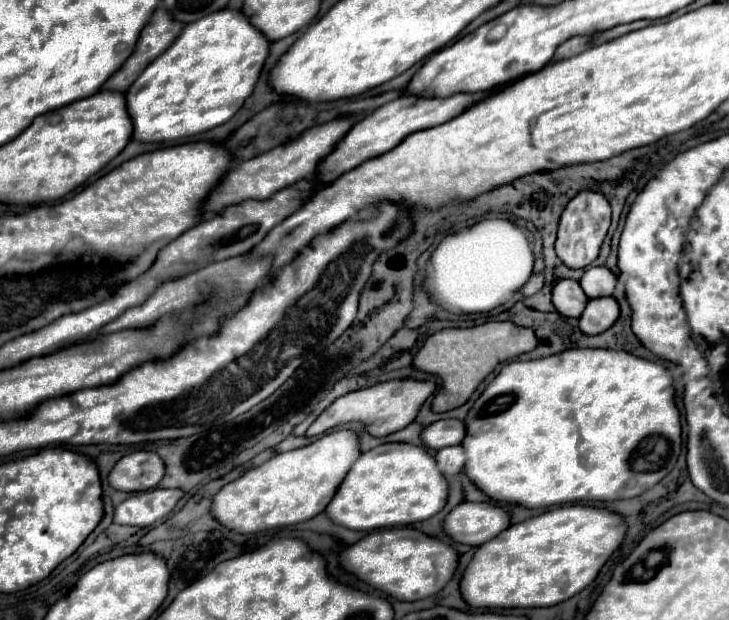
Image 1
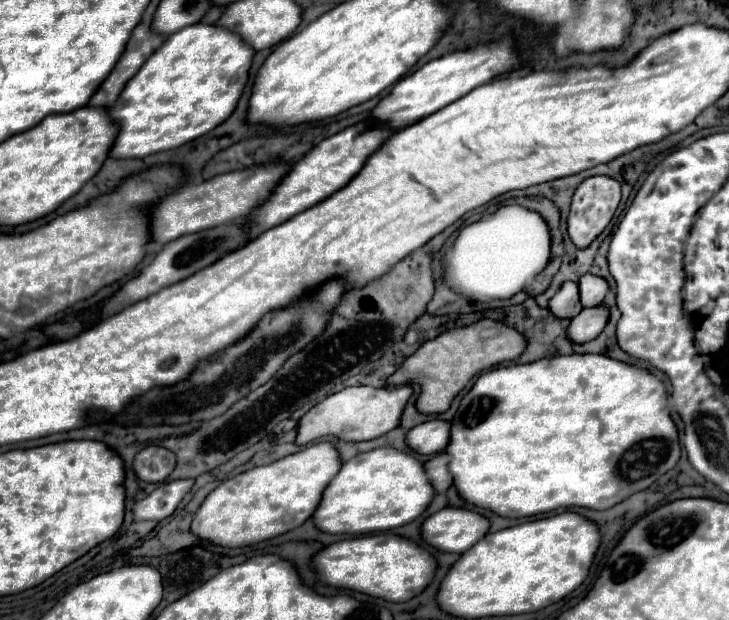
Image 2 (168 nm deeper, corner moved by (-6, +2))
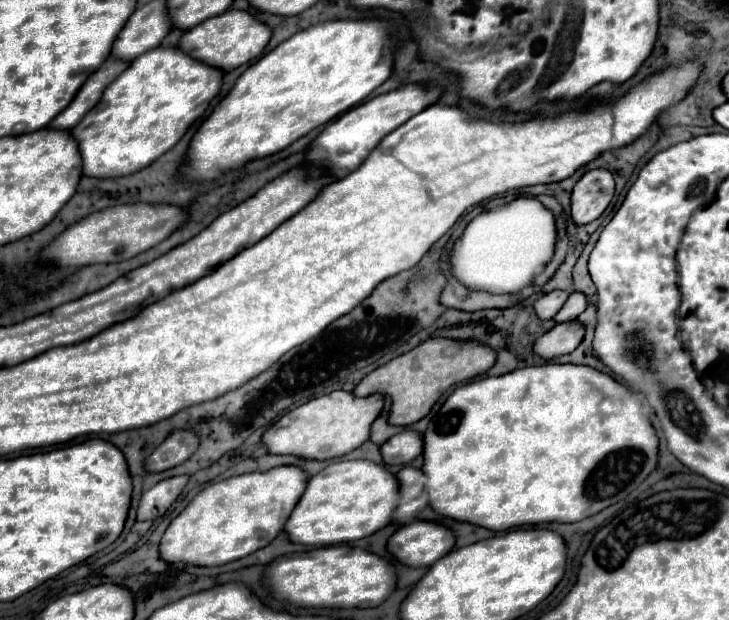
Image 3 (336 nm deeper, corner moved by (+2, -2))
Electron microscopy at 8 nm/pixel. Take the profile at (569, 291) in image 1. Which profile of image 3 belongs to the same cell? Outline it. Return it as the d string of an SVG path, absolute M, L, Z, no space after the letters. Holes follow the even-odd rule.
M554 290L550 294L542 294L534 304L538 318L552 320L558 314L558 310L564 306L566 298L568 298L568 292L564 292L564 290Z

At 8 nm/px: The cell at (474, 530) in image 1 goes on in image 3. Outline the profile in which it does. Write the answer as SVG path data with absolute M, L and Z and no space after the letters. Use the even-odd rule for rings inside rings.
M416 520L402 526L390 540L388 550L406 566L432 566L446 556L456 544L456 536L450 528Z

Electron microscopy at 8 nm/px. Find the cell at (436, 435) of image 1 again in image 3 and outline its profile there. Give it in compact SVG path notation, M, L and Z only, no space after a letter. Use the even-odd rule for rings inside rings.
M402 430L384 442L380 450L386 464L410 464L424 450L424 436L416 430Z

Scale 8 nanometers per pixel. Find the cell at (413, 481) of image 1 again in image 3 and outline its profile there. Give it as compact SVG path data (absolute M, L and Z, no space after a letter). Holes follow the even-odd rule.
M372 460L334 462L310 478L306 492L288 518L286 532L292 542L310 546L356 542L392 522L398 508L398 498L400 482L392 472L386 470L384 464L376 464Z

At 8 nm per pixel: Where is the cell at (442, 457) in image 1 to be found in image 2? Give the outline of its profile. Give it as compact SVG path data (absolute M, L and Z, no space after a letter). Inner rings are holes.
M438 454L424 464L424 468L428 468L428 476L432 476L432 484L436 484L436 494L444 494L452 486L452 476L446 464L448 464L446 454Z

